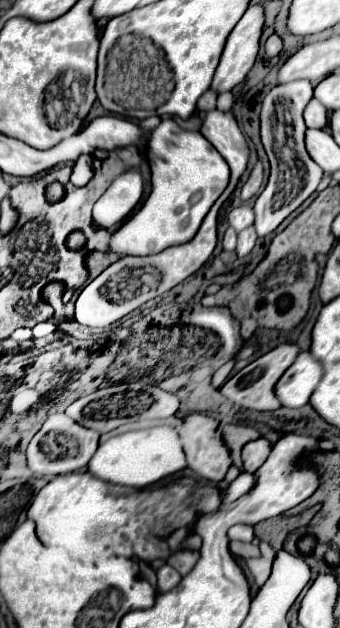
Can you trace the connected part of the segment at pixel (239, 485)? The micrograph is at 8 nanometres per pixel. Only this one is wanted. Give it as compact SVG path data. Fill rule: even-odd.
M239 473L239 477L227 487L227 493L225 493L225 499L227 503L233 503L235 499L239 499L241 495L245 495L247 491L251 491L251 487L255 485L255 477L251 473Z

